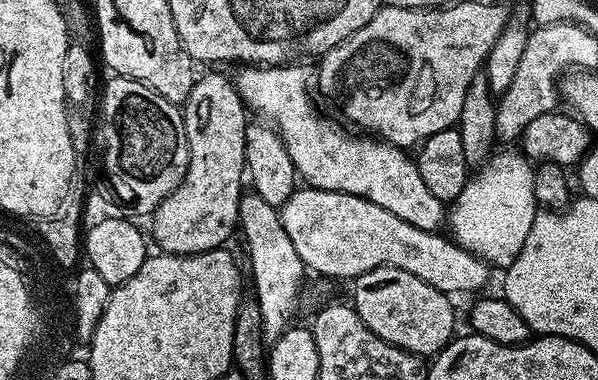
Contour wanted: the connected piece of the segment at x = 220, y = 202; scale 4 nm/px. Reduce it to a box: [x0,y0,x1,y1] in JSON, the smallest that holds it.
[152,73,248,255]

